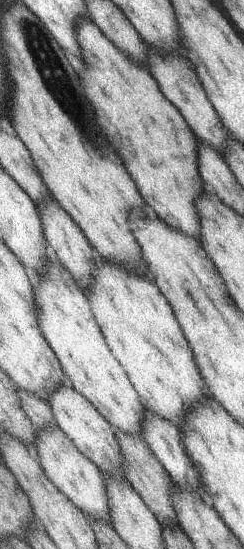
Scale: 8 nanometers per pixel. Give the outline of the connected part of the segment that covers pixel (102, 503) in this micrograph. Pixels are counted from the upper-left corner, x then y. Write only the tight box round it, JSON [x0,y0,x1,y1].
[34,427,112,524]

